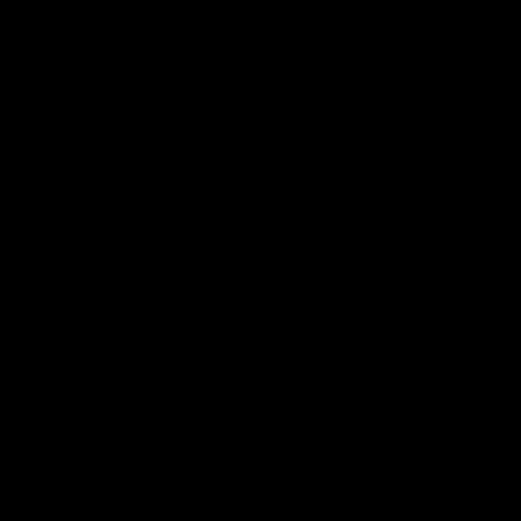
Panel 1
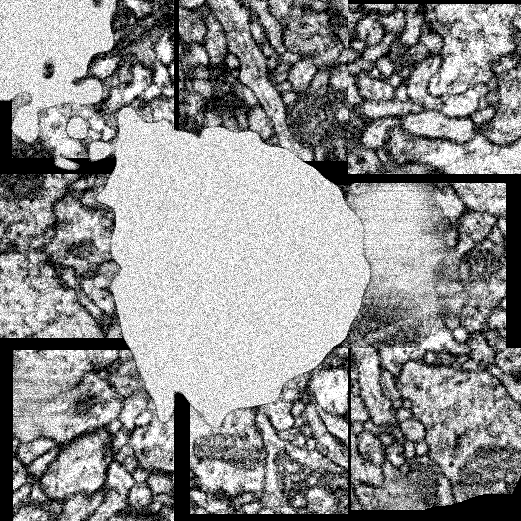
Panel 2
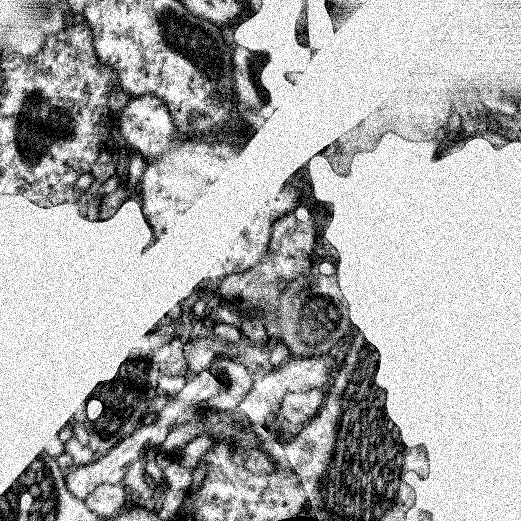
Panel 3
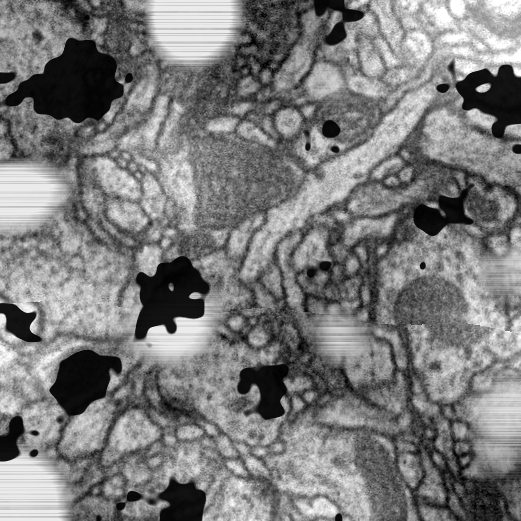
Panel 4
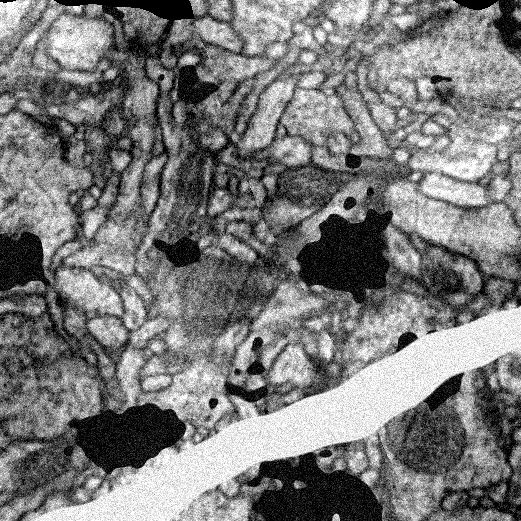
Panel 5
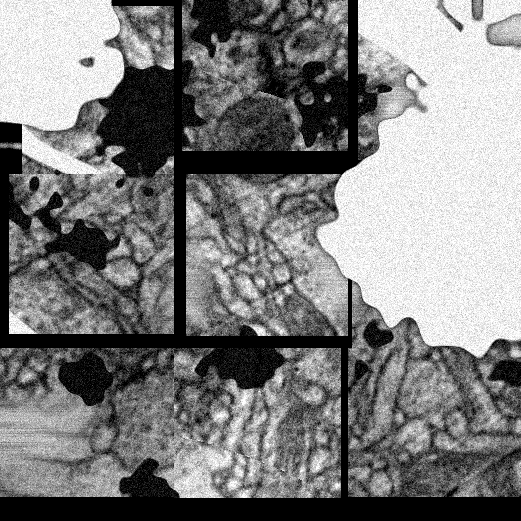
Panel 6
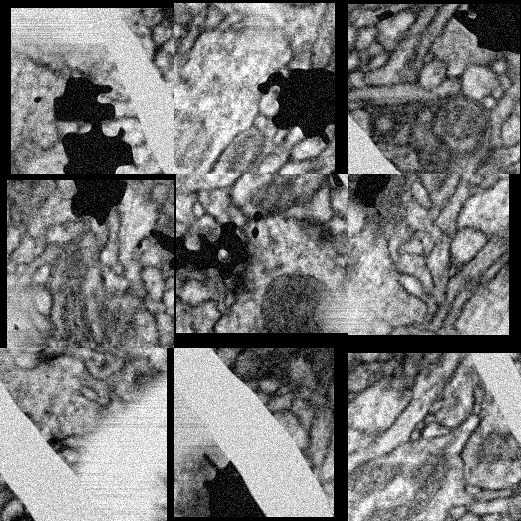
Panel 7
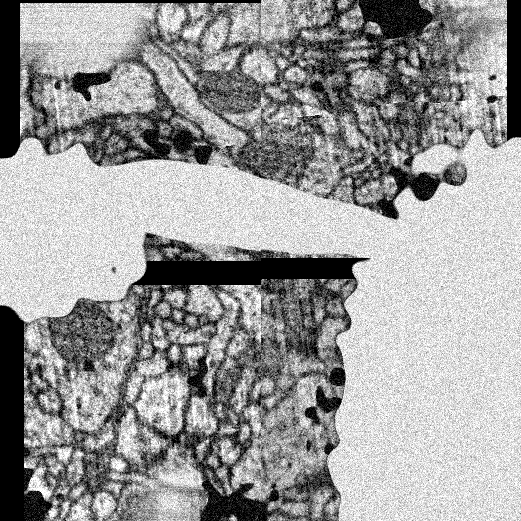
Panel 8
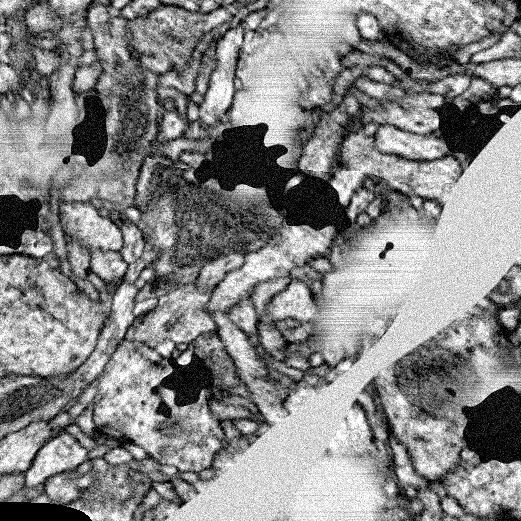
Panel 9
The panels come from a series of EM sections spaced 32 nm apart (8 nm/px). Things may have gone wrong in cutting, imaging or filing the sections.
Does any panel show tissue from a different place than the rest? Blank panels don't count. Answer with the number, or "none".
3

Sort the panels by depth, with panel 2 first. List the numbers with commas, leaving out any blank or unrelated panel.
2, 7, 6, 5, 9, 4, 8

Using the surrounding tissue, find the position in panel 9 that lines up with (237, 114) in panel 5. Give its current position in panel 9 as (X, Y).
(198, 74)

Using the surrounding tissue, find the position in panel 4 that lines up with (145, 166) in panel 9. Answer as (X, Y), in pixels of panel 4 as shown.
(167, 121)

